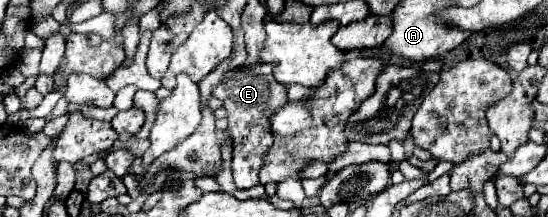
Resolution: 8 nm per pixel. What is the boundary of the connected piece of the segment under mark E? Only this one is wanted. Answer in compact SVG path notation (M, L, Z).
M255 63L243 65L225 73L225 79L217 87L213 87L213 97L223 101L223 109L227 111L229 133L233 137L233 179L237 187L253 187L259 183L257 173L263 165L263 153L273 145L271 135L271 117L273 113L287 103L287 91L281 83L273 79L271 63Z

